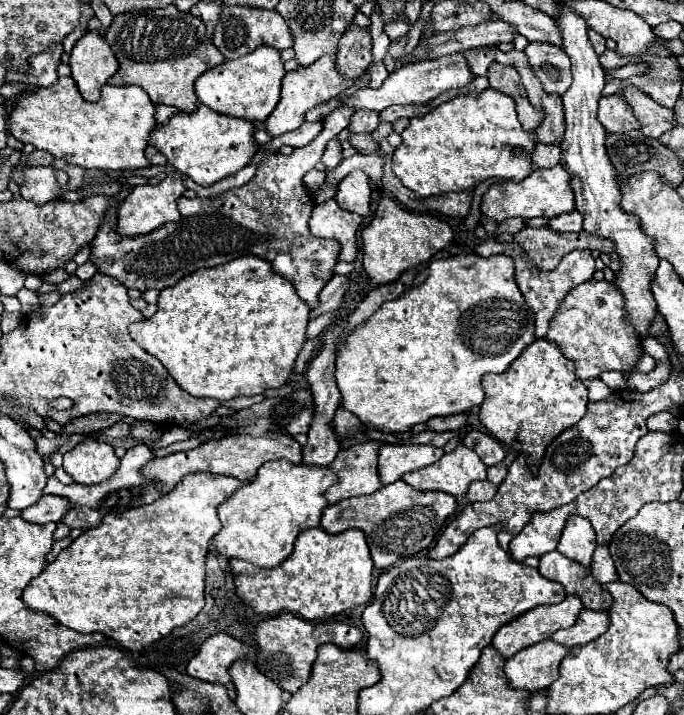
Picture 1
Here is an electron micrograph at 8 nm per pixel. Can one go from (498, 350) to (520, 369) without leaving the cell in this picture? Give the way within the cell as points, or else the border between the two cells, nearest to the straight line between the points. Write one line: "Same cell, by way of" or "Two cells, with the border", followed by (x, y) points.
Two cells, with the border (485, 375), (488, 373), (505, 373), (508, 367), (522, 354), (522, 351), (525, 351), (526, 347), (529, 347), (530, 343), (532, 343)

